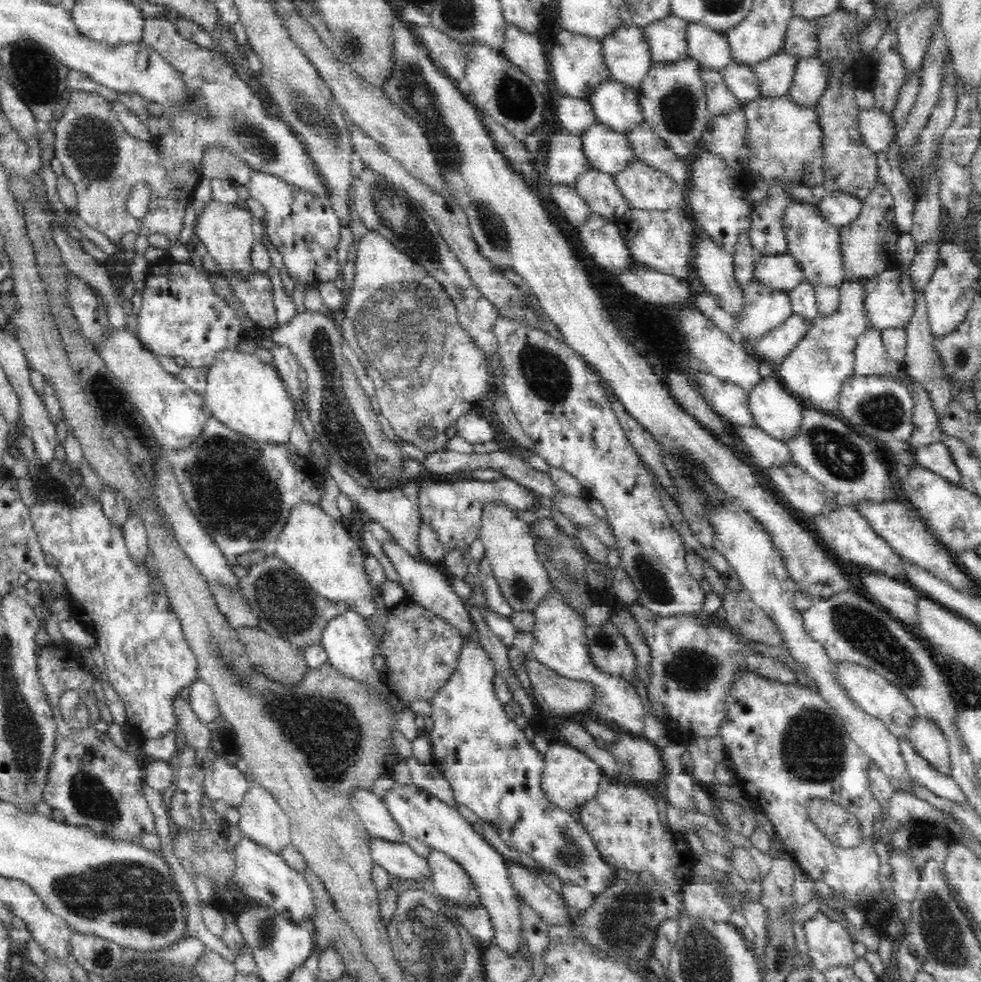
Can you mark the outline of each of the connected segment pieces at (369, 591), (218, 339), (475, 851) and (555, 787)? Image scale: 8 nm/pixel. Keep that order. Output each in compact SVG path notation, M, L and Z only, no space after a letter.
M302 504L294 508L284 532L275 543L275 553L297 570L301 579L327 601L335 602L364 619L376 612L381 586L372 583L366 571L366 554L345 527L330 518L320 506Z
M170 255L151 262L144 272L144 286L142 286L142 308L138 316L138 340L142 346L153 353L154 356L182 356L185 365L192 368L210 368L216 364L218 354L233 352L240 342L254 342L262 344L264 340L270 340L277 324L263 326L259 320L253 320L251 315L242 306L234 304L234 298L224 296L218 292L218 279L208 268L196 268L196 266L184 262L176 262Z
M396 785L384 800L396 821L404 827L406 835L418 835L430 846L446 851L468 871L474 887L479 892L479 904L486 911L491 924L491 944L502 953L506 960L520 963L526 946L522 906L515 888L510 882L502 854L491 846L482 835L472 829L472 824L464 819L458 811L452 810L437 798L412 786Z
M552 744L542 755L542 768L538 779L538 793L546 805L556 808L558 813L566 815L580 812L584 804L590 802L597 791L597 784L601 777L598 766L578 751L574 746L566 744Z

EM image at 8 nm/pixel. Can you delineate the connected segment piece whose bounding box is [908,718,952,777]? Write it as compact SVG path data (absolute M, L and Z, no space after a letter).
M919 718L916 720L914 733L908 742L910 742L914 753L922 757L934 772L952 777L948 746L936 726Z

